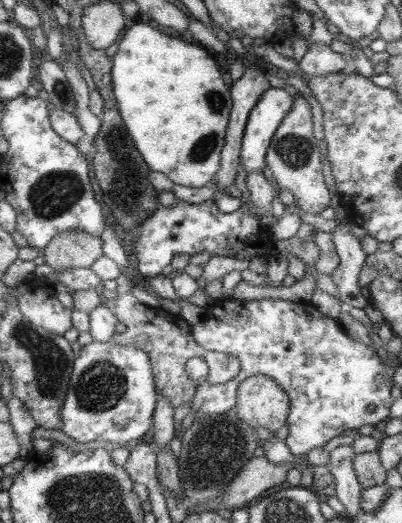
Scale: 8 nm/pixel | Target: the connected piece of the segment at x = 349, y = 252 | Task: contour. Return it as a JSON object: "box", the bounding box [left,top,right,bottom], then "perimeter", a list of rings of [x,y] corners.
{"box":[330,213,368,310],"perimeter":[[[339,213],[336,222],[337,227],[330,233],[330,239],[338,255],[338,264],[330,277],[337,287],[339,301],[344,309],[351,306],[362,310],[368,302],[361,295],[360,287],[357,287],[356,277],[363,267],[366,254],[361,249],[359,240],[349,232],[350,219]]]}

